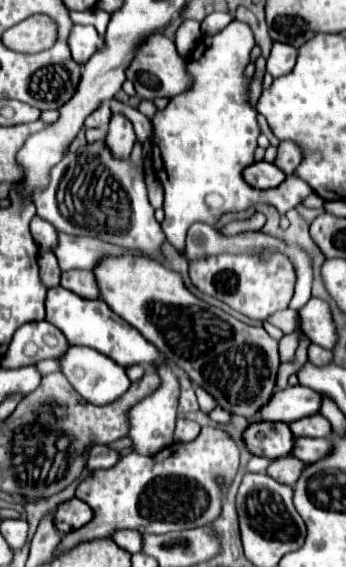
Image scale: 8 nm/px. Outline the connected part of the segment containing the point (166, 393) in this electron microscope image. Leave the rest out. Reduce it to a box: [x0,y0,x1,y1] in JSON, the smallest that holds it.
[127,364,179,456]

